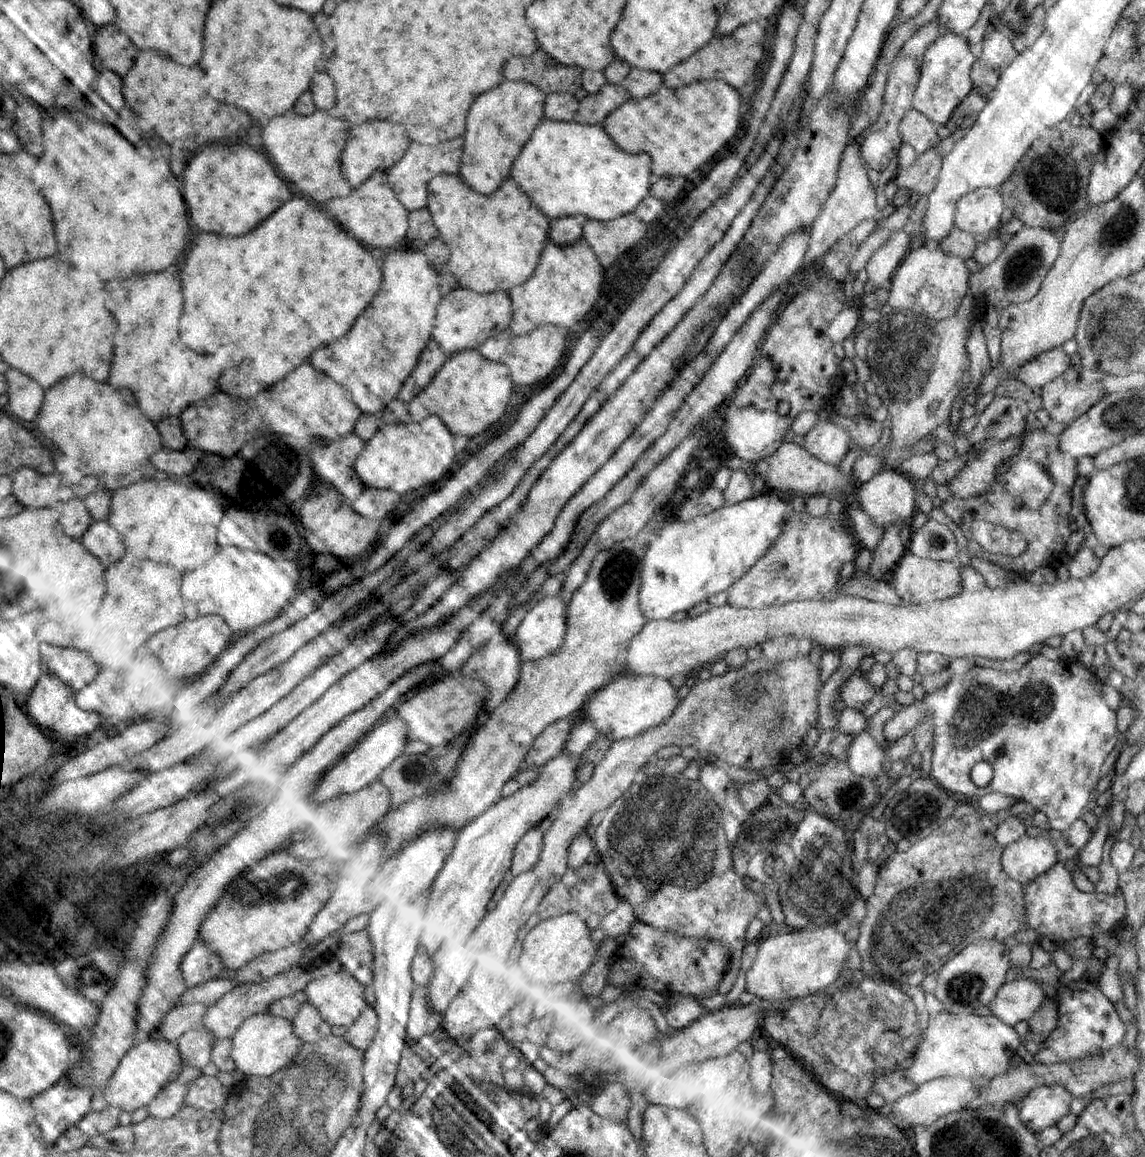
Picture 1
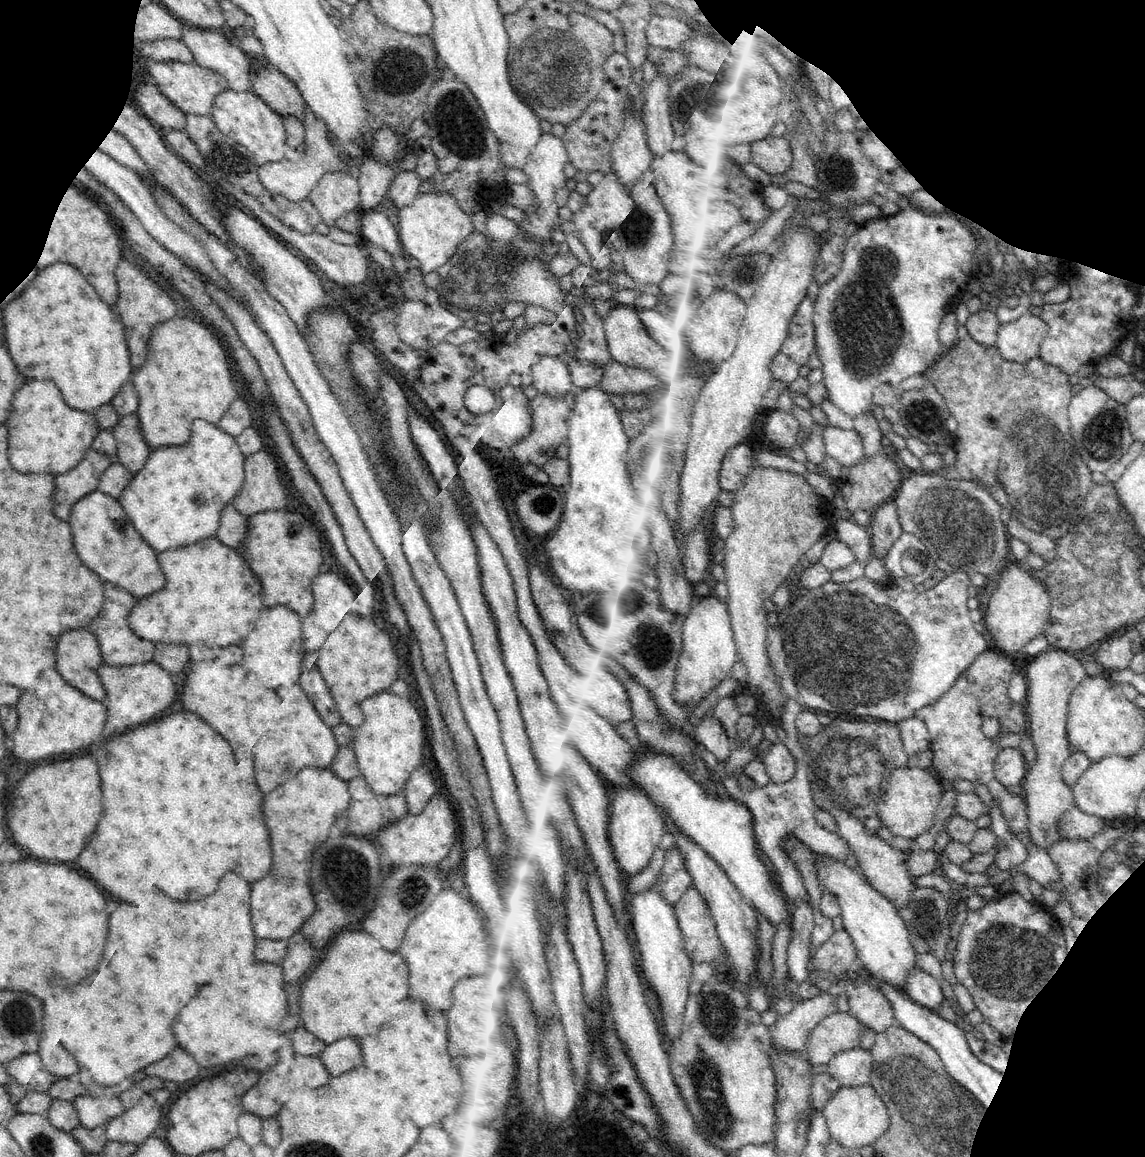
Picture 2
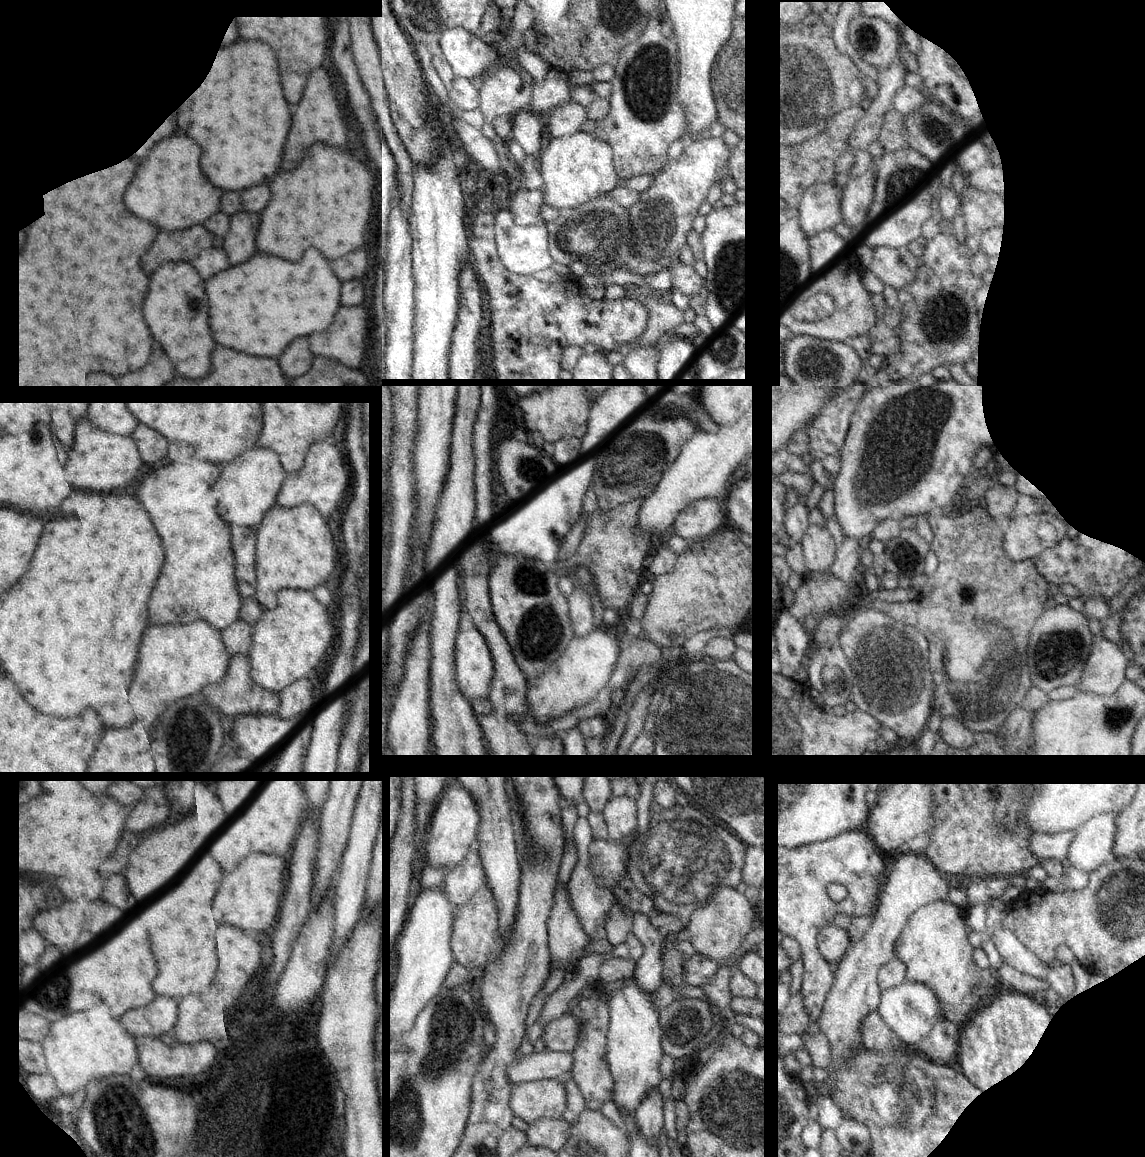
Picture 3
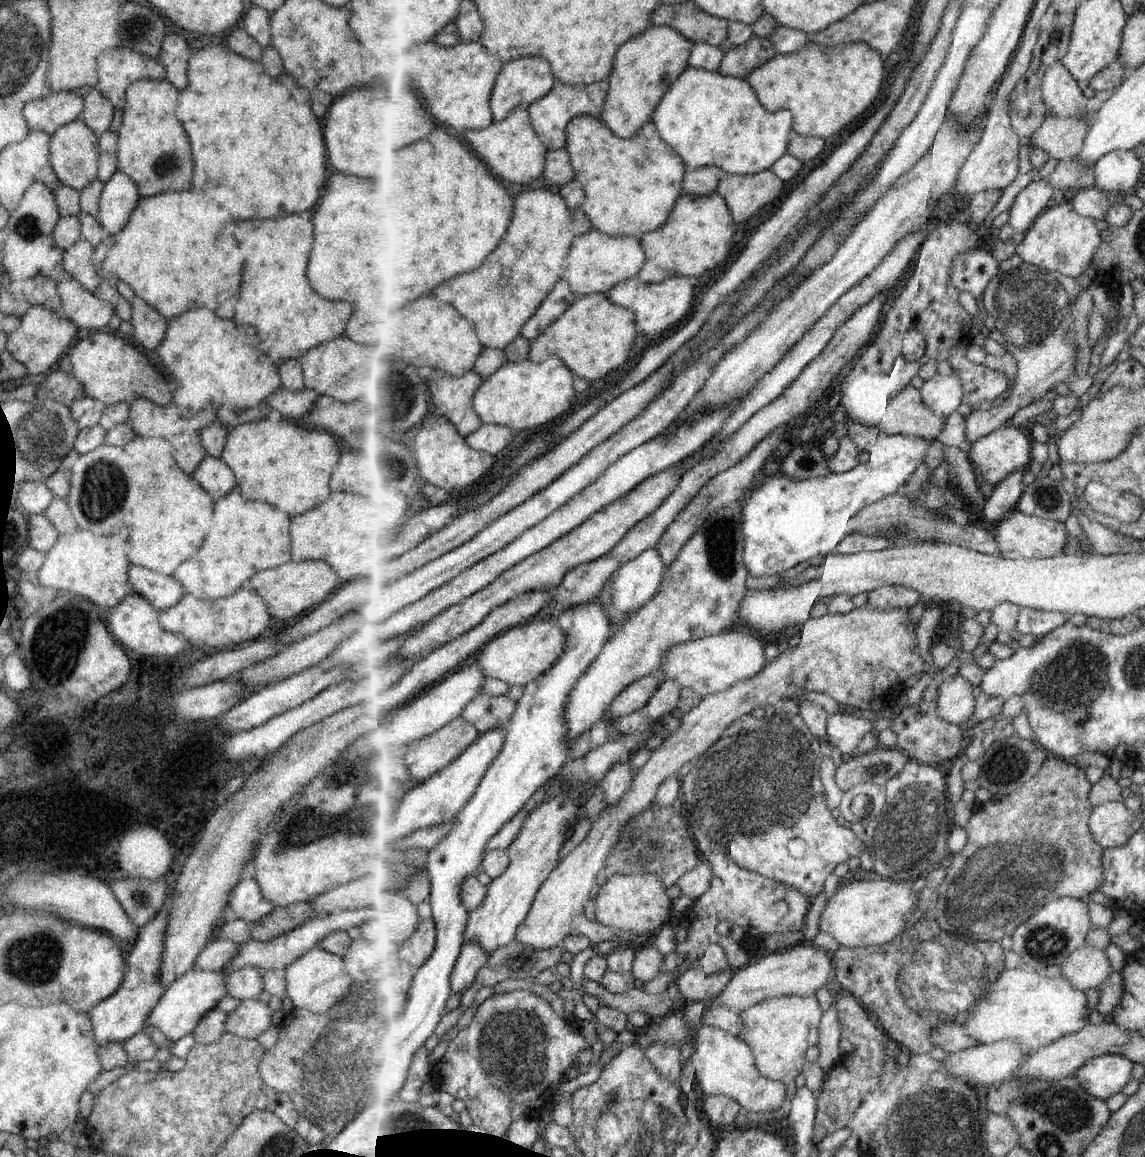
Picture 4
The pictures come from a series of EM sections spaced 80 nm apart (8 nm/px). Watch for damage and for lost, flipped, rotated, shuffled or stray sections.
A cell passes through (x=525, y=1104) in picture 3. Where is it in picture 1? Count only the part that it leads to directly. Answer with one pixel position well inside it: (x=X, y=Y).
(x=341, y=998)

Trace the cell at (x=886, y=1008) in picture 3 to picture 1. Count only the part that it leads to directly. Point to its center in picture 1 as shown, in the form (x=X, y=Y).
(x=673, y=1141)

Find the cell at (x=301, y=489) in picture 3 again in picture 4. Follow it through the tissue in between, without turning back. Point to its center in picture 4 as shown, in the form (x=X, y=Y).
(x=661, y=305)

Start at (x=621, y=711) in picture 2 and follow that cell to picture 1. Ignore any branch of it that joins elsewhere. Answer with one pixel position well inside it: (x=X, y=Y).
(x=540, y=634)

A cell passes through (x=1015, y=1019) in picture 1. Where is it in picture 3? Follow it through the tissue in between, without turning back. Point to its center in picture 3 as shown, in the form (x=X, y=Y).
(x=1106, y=672)

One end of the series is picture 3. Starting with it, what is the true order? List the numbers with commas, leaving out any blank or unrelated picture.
3, 2, 4, 1

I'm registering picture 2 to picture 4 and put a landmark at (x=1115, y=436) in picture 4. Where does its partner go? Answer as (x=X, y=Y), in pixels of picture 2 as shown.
(x=650, y=215)

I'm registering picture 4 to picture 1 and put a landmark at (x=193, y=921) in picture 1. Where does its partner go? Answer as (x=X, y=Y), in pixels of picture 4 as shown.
(x=261, y=850)

